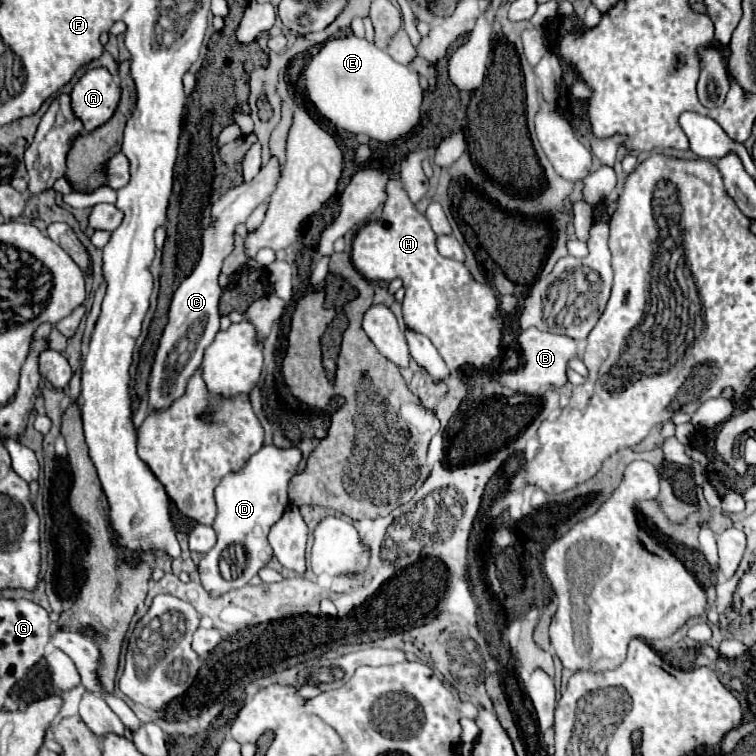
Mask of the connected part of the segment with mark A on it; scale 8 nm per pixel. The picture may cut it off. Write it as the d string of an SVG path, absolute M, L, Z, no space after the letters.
M89 69L77 81L77 85L71 91L71 107L73 107L75 117L83 123L85 133L91 133L93 129L105 125L113 117L113 113L117 109L117 103L119 103L119 85L107 69Z

